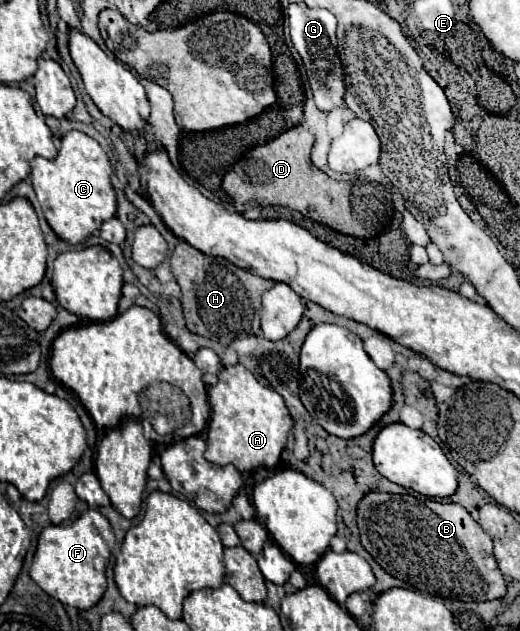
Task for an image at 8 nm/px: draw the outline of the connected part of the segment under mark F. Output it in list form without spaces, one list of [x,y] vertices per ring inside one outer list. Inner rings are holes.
[[[84,511],[70,525],[50,525],[38,539],[38,549],[30,567],[30,577],[50,597],[76,609],[94,607],[106,591],[106,565],[115,534],[100,511]]]

